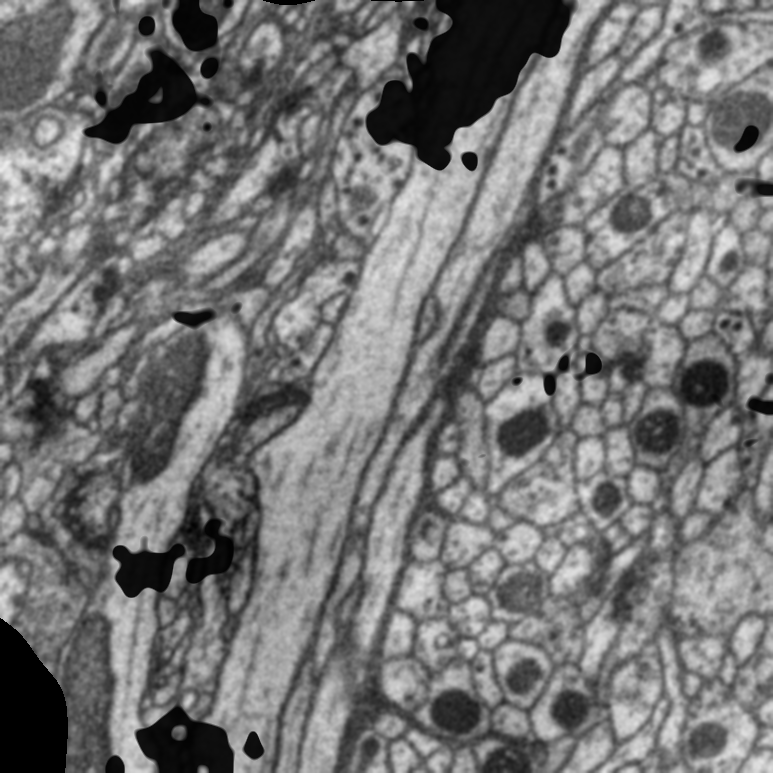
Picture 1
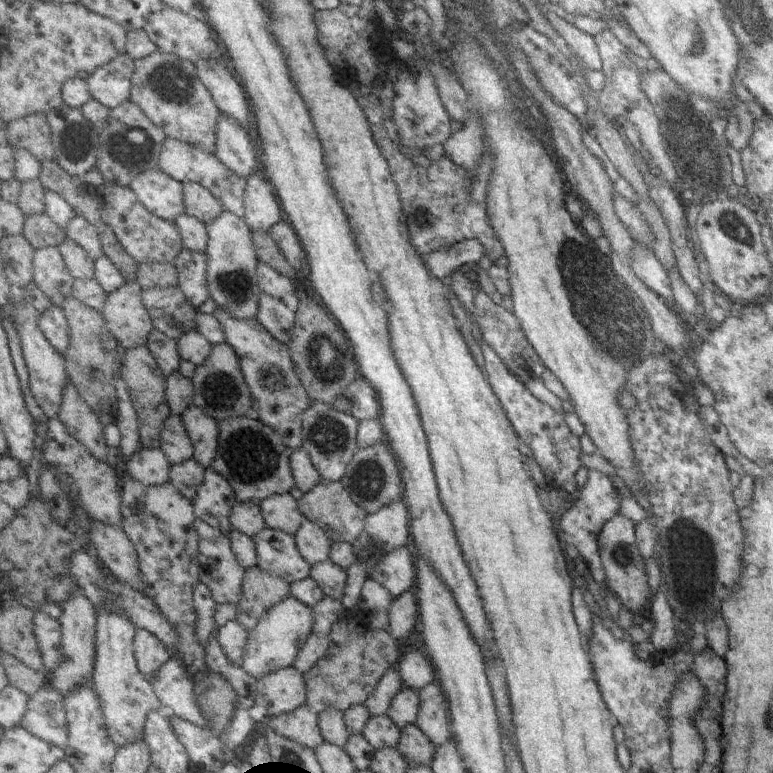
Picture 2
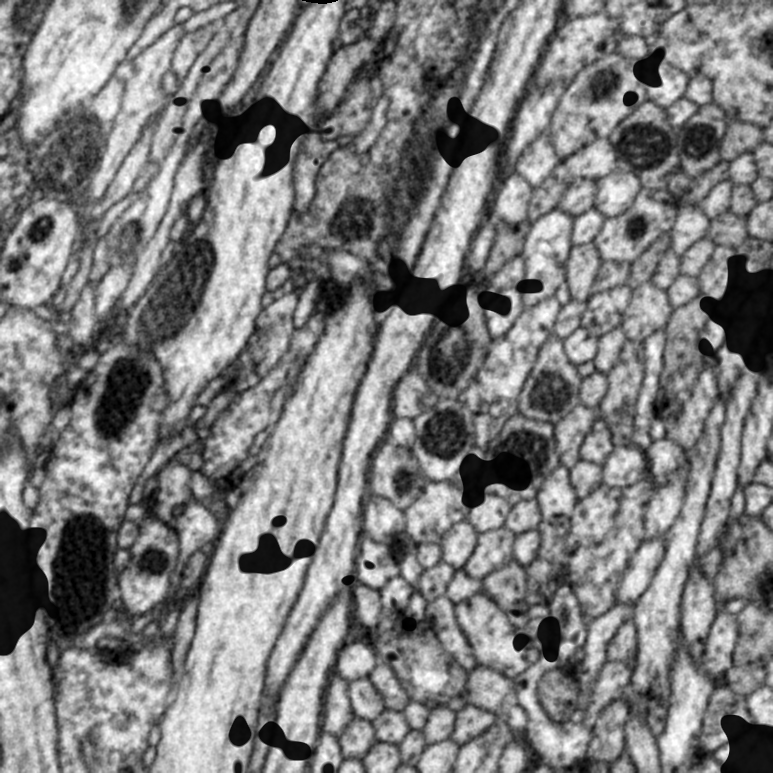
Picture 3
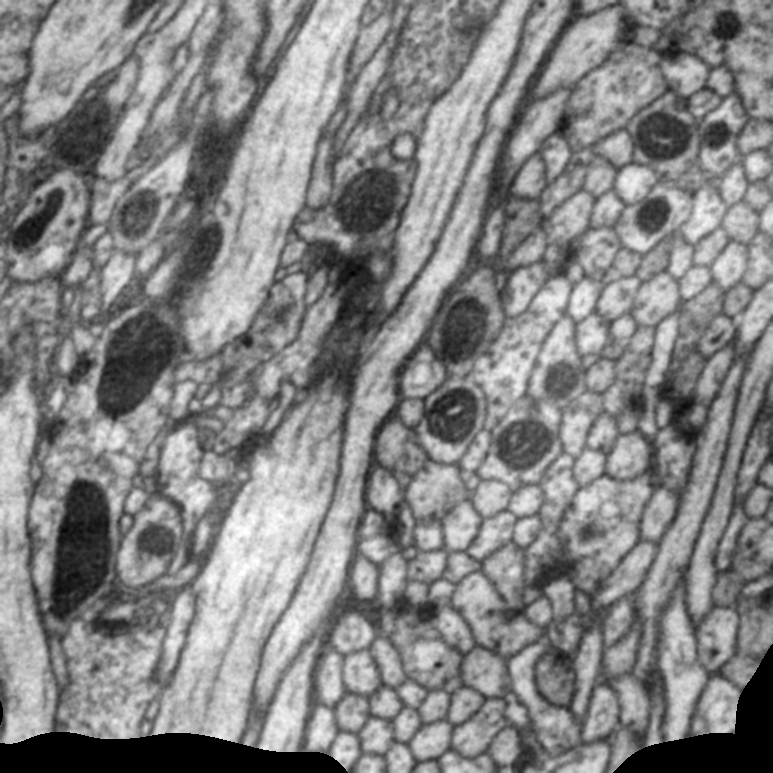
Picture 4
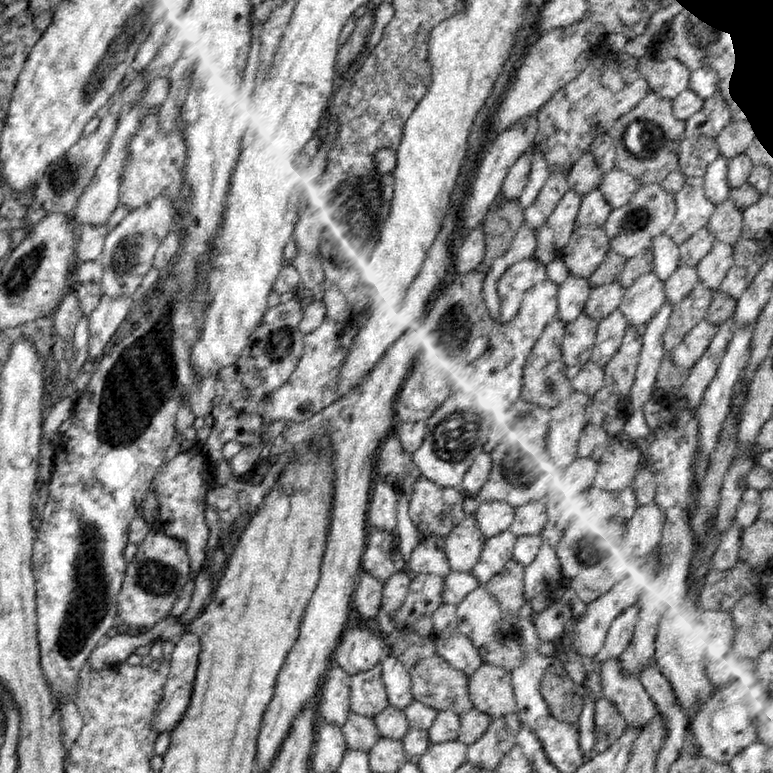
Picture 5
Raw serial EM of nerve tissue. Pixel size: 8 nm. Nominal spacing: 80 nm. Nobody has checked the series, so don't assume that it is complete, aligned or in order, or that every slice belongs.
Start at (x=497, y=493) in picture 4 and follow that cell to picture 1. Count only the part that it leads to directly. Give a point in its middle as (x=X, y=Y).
(x=519, y=544)

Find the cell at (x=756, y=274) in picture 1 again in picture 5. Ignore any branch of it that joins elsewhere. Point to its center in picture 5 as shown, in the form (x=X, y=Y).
(x=713, y=270)

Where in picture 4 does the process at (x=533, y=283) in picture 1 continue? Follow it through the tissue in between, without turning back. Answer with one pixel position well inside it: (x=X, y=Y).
(x=531, y=182)

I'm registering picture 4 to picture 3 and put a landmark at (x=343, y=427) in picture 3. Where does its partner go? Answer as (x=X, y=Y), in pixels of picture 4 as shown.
(x=349, y=406)

